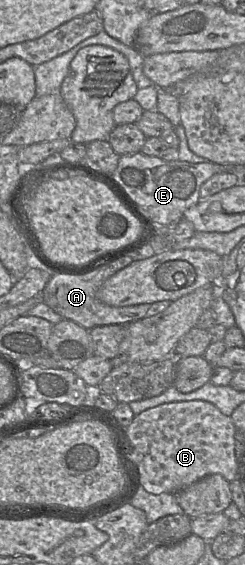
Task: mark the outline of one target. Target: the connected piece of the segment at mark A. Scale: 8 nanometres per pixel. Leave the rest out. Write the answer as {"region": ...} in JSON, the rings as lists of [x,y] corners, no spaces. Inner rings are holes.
{"region":[[[148,243],[124,257],[84,275],[51,275],[44,290],[42,291],[42,301],[56,313],[61,315],[63,319],[73,321],[87,330],[104,325],[127,325],[147,316],[153,316],[164,311],[171,302],[164,300],[151,304],[114,307],[101,302],[97,298],[97,290],[108,278],[128,266],[131,262],[147,259],[155,254],[156,253],[152,246]]]}

